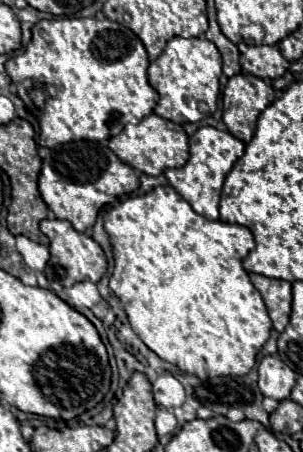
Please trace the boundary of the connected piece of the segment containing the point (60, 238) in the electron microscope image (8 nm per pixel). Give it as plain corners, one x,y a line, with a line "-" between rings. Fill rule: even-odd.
45,219
41,221
41,231
49,237
49,249
51,249
51,269
47,267
45,273
49,279
59,281
63,287
71,287
79,281
93,281
97,283
105,271
107,271
107,257
97,241
93,241
89,235
79,233
73,229
69,221
61,219

